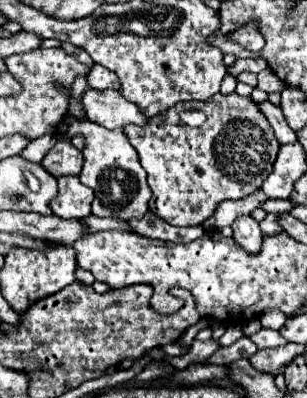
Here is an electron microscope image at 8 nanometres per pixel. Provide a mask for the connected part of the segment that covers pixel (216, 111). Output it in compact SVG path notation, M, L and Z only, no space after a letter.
M216 93L210 101L204 101L206 121L202 127L194 129L182 123L180 111L168 109L158 117L152 117L148 125L126 125L124 131L140 155L140 163L148 173L148 185L152 189L152 199L148 203L150 211L158 217L166 219L170 225L176 227L192 227L202 225L206 217L212 217L214 209L222 201L236 201L242 199L262 187L262 181L272 173L272 165L276 161L280 143L274 137L274 129L270 127L268 119L262 115L256 103L250 97L240 97L238 93L220 95Z

